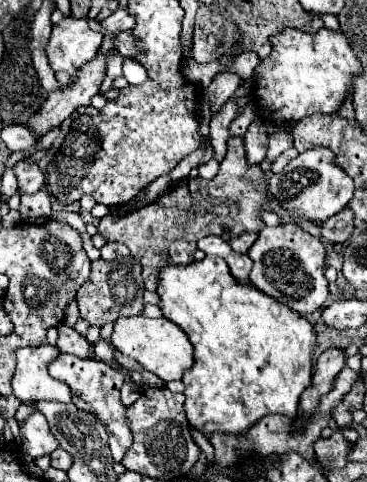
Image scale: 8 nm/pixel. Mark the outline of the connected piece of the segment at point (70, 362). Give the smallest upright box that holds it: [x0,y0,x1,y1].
[49,353,131,463]

